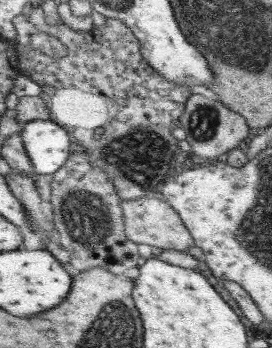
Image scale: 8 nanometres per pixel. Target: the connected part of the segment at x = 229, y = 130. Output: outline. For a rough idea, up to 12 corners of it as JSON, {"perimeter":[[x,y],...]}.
{"perimeter":[[193,93],[181,115],[190,153],[217,159],[254,131],[214,96]]}

